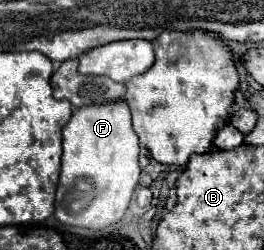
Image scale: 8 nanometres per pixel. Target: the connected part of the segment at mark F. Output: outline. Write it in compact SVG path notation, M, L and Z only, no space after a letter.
M125 102L95 104L73 110L71 120L63 128L63 158L61 158L61 176L55 198L55 218L61 224L81 226L81 228L107 228L117 224L133 198L133 192L139 184L139 140L131 126L131 112Z

